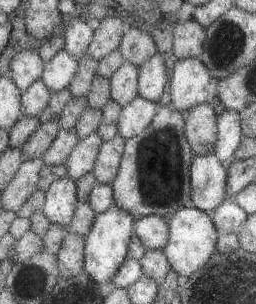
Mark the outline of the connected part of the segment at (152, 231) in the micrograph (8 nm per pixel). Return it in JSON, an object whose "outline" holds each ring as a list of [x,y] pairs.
{"outline":[[[158,215],[138,217],[133,222],[132,235],[135,235],[147,250],[162,250],[167,241],[168,221]]]}

